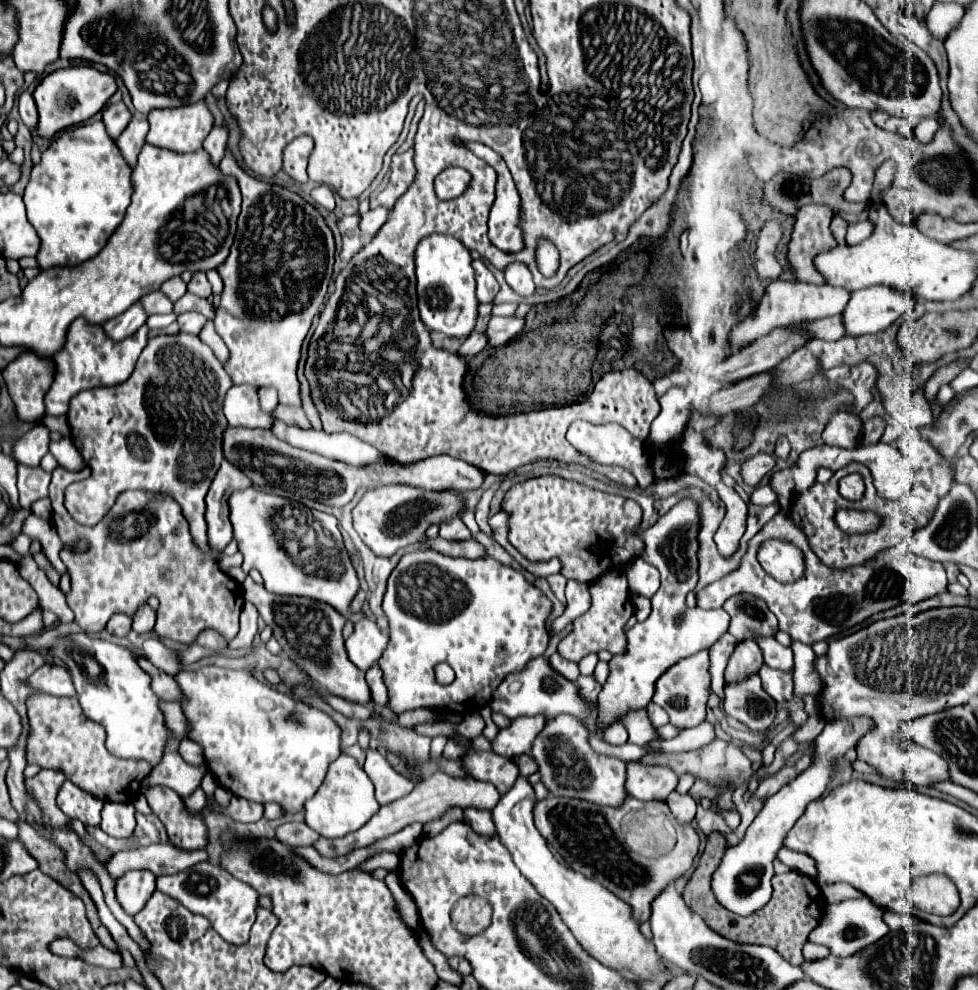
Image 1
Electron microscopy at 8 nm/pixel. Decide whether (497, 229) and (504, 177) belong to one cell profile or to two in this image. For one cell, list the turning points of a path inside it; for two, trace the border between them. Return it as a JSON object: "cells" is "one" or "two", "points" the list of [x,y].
{"cells":"one","points":[[491,223],[505,210],[509,186]]}

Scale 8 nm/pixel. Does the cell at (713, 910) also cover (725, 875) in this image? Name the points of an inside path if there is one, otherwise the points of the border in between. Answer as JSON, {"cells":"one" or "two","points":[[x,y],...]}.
{"cells":"two","points":[[729,848],[726,850],[720,866],[713,873],[713,895],[716,895],[718,902],[724,908],[727,908],[734,914],[749,916],[755,912]]}

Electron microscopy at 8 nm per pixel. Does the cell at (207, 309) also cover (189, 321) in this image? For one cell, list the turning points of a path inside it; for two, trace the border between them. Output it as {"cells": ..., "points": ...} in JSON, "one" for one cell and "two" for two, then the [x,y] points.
{"cells":"two","points":[[177,315],[183,314],[184,312],[196,311],[200,314],[203,314],[208,320]]}

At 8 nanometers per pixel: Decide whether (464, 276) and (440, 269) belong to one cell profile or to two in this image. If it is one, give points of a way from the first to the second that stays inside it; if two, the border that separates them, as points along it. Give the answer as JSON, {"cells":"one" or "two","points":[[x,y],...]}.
{"cells":"one","points":[[452,274]]}

